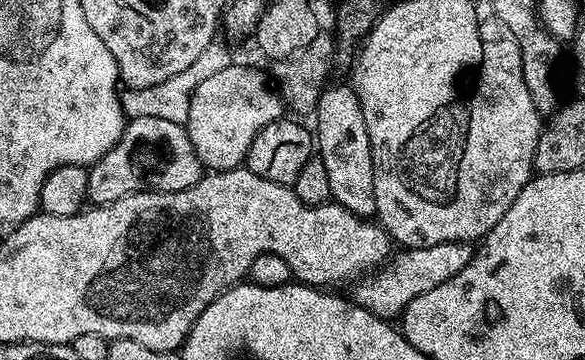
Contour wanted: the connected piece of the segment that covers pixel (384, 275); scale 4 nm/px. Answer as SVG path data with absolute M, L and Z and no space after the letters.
M447 242L434 244L430 248L407 248L393 253L389 261L383 266L363 275L355 283L355 305L366 308L369 314L376 314L382 320L392 320L403 315L406 307L422 292L430 292L430 288L438 288L438 284L446 284L450 276L458 276L466 264L470 264L474 253L473 247L467 242Z

